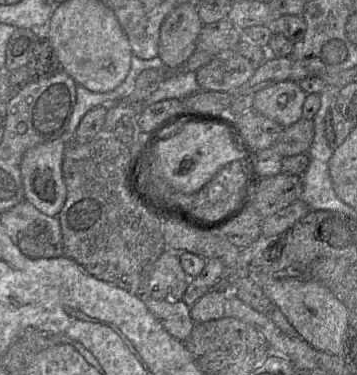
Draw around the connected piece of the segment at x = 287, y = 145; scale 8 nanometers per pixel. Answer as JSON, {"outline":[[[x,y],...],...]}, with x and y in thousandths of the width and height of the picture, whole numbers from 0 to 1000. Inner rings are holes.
{"outline":[[[843,315],[801,339],[765,387],[765,397],[790,419],[860,408],[877,371],[877,325]]]}

